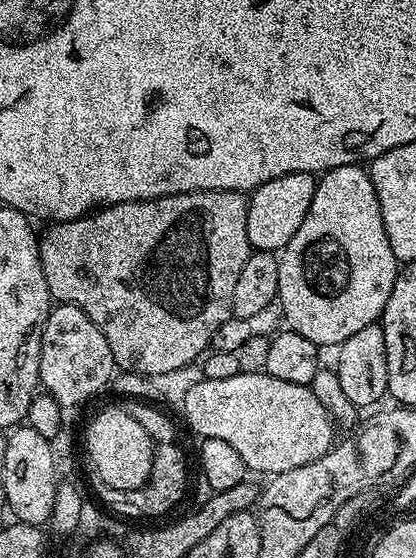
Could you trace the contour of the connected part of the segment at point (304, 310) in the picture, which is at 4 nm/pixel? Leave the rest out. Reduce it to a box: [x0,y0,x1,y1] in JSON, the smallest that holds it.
[277,165,400,349]

